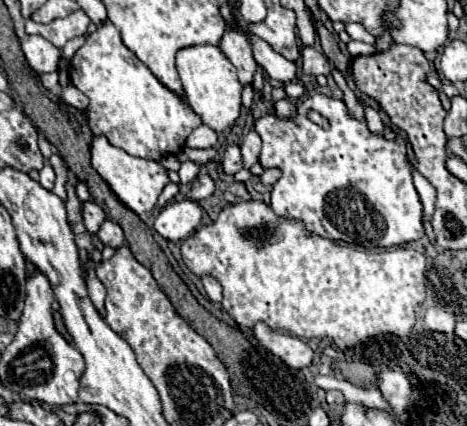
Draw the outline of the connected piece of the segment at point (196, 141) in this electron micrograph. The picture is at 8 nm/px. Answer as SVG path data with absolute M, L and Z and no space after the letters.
M204 123L200 125L200 127L196 127L190 135L188 135L188 139L186 139L186 145L188 147L192 147L192 149L208 149L208 147L214 147L216 145L216 141L218 141L218 135L216 135L216 131L212 131L210 127L206 127Z

